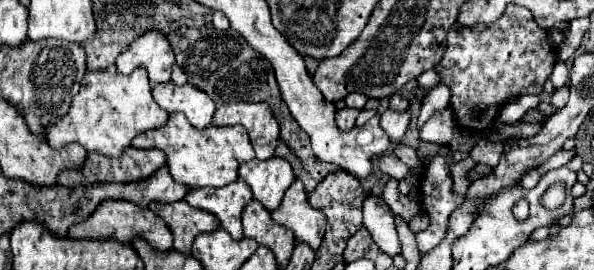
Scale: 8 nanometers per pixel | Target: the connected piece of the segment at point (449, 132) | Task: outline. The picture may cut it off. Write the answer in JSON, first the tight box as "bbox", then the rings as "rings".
{"bbox":[421,108,455,144],"rings":[[[445,108],[437,114],[433,114],[425,126],[421,128],[421,140],[423,142],[435,142],[435,144],[445,144],[453,140],[453,130],[455,130],[455,120],[453,114]]]}

